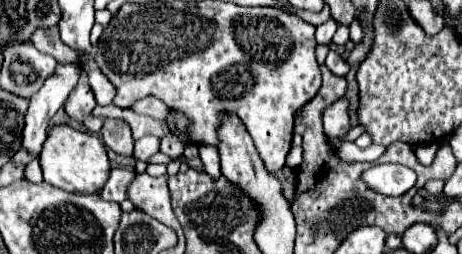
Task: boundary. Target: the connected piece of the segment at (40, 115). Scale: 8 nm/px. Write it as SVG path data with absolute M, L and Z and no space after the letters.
M57 65L55 77L49 77L43 89L39 89L35 97L31 97L23 127L23 149L31 155L39 157L43 141L47 139L49 119L67 101L71 89L79 81L79 75L81 69L77 65Z

